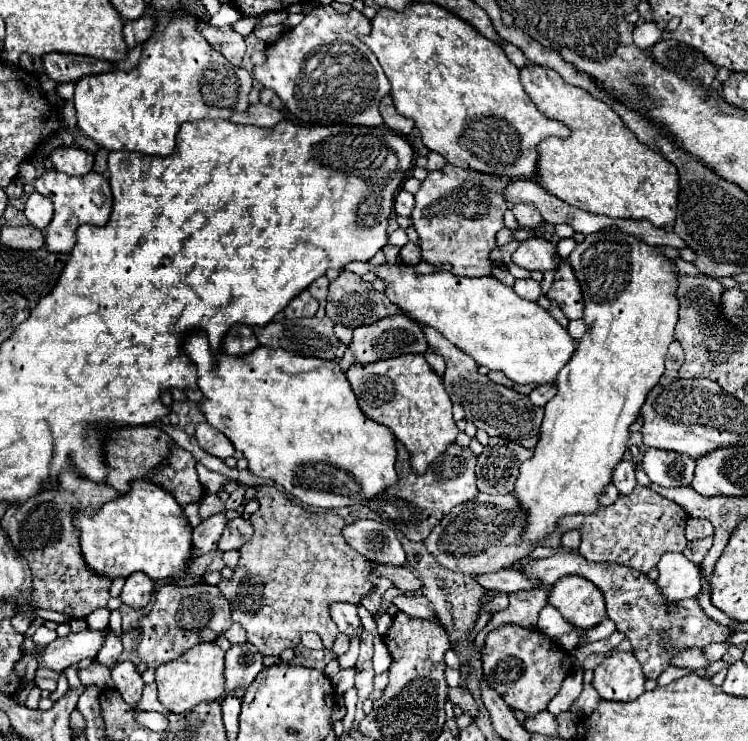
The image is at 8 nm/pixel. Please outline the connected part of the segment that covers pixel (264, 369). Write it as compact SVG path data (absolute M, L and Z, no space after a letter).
M189 332L181 350L199 370L203 400L197 406L205 414L205 420L233 442L235 450L247 458L249 470L259 478L277 482L303 504L317 508L365 504L365 500L395 484L395 436L391 436L389 428L381 428L381 424L373 424L367 416L361 416L357 398L337 362L305 358L267 346L257 346L245 356L225 356L223 350L213 356L203 332Z

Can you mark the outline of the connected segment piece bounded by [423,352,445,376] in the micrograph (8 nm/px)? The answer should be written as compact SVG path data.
M425 352L423 356L425 356L427 364L429 364L429 366L439 374L439 376L443 376L443 372L445 372L445 362L443 362L443 358L437 356L435 352Z

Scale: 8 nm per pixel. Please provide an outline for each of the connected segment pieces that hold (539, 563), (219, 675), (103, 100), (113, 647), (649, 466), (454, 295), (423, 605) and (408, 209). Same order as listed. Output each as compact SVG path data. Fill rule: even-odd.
M561 550L555 556L521 564L519 572L525 572L529 580L541 582L545 586L551 586L559 578L569 574L591 580L603 592L607 616L615 622L617 630L629 638L633 654L641 662L647 678L659 678L659 674L669 666L669 656L675 656L685 648L705 648L711 642L725 642L731 636L729 628L719 626L705 616L701 606L697 604L697 598L671 604L669 600L665 600L665 596L661 596L661 590L645 574L633 572L631 568L621 568L619 564L591 564L577 552Z
M205 642L205 644L197 644L197 648L191 648L189 652L185 652L185 656L179 656L177 660L161 664L155 670L155 682L159 688L161 704L171 712L181 714L201 702L219 700L225 692L223 656L225 656L225 652L215 642Z
M159 10L153 14L155 28L153 36L145 42L141 52L141 66L121 72L113 70L107 74L85 76L85 80L75 84L75 108L77 108L77 126L85 136L95 140L107 150L133 150L149 156L169 156L175 148L175 134L183 122L197 120L229 120L231 112L237 110L237 104L243 102L243 110L249 106L247 94L253 84L253 76L241 68L233 66L221 52L217 52L205 36L199 32L197 18L193 14L167 12ZM207 70L207 92L201 92L201 78Z
M109 632L107 638L105 638L105 644L103 644L103 648L101 648L101 652L97 654L97 660L99 660L103 666L115 666L121 652L123 652L121 640L115 638L115 636Z
M647 448L641 466L649 480L659 486L689 486L693 480L693 458L679 452Z
M377 266L373 272L387 282L385 294L387 298L411 320L421 326L431 326L449 338L461 352L469 354L479 366L487 366L489 370L503 372L515 384L553 384L557 372L569 358L577 342L567 334L565 328L557 324L557 320L545 312L537 302L523 300L515 294L513 288L501 284L493 276L485 278L465 278L453 276L451 272L431 272L431 274L417 274L413 266Z
M397 596L397 600L393 600L393 604L401 612L407 612L409 616L417 616L423 620L437 618L433 608L429 608L429 600L425 600L425 596Z
M401 190L401 192L397 194L397 198L395 198L395 212L397 212L399 216L411 216L413 206L415 206L413 194L409 194L409 192Z

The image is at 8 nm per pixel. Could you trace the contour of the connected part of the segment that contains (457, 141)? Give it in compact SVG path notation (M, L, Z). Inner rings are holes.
M409 2L401 12L379 8L371 20L371 32L361 40L373 50L391 82L391 98L395 108L415 120L423 144L441 154L449 164L495 176L535 178L537 154L535 146L549 136L569 136L563 122L549 120L529 100L521 86L519 68L505 56L503 48L477 32L471 24L453 12L431 2Z

